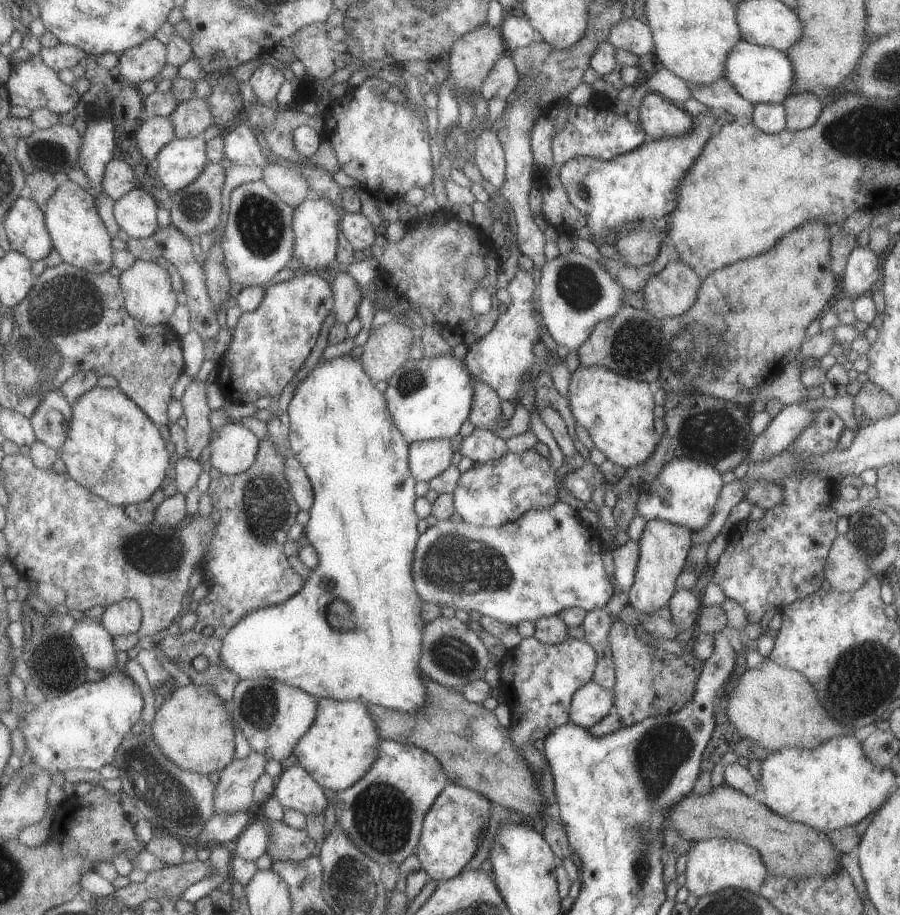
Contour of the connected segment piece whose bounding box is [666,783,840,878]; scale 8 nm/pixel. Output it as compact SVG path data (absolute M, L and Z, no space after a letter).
M720 784L704 793L691 792L683 796L667 814L667 825L674 834L681 834L692 843L709 838L725 838L751 846L760 856L767 875L831 876L839 865L840 853L833 848L823 831L802 823L790 822L787 818L771 812L765 804L756 802L727 784Z

